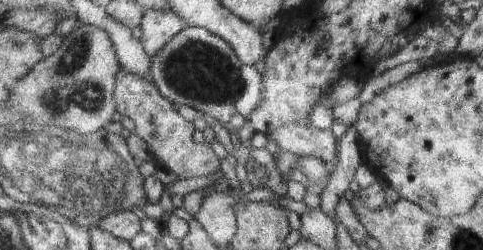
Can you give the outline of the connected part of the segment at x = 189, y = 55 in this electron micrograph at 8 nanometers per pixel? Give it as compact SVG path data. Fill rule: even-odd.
M189 26L178 33L151 59L154 82L177 106L189 105L202 114L209 113L229 127L235 115L250 115L266 100L264 74L238 56L234 46L209 28Z

